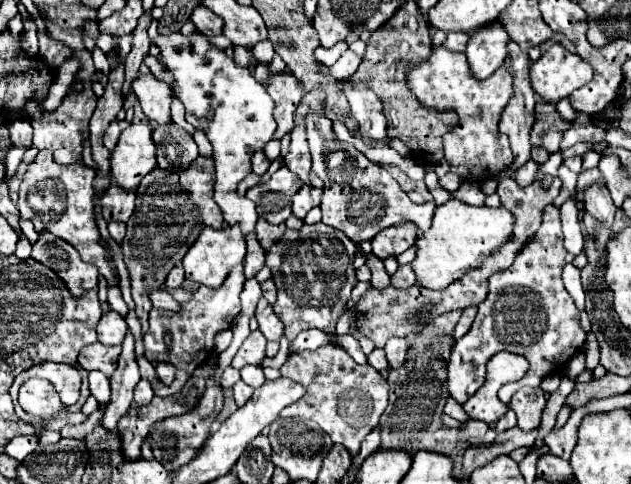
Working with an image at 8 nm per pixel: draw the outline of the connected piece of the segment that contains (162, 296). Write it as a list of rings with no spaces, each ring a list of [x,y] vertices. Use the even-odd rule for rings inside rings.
[[[153,290],[149,294],[149,300],[153,302],[155,308],[165,308],[165,310],[179,310],[179,302],[173,300],[173,296],[165,290]]]

